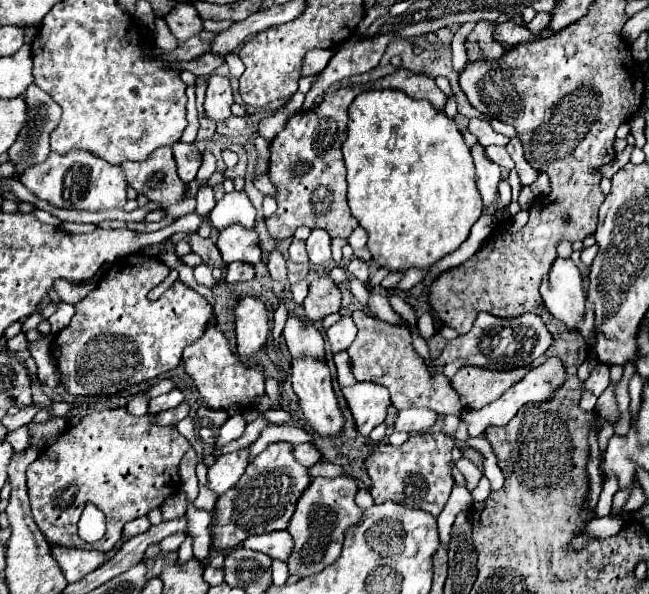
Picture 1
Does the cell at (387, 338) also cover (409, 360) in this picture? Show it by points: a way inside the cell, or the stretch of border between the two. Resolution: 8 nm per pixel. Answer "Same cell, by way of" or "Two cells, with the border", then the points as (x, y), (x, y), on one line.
Same cell, by way of (400, 347)

